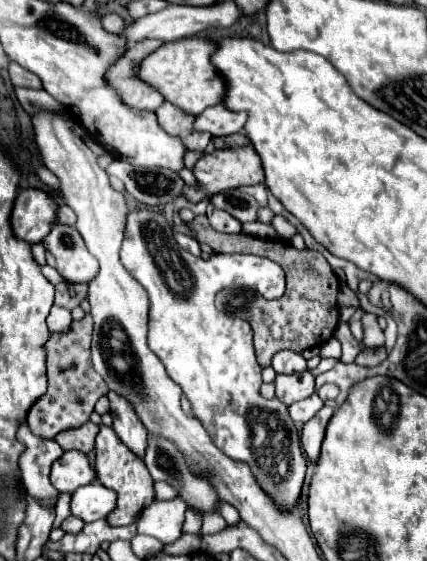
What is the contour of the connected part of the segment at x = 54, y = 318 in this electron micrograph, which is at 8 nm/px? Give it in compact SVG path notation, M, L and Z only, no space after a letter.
M53 305L51 307L51 311L49 311L49 317L47 317L47 325L49 325L49 329L51 331L63 331L63 329L67 329L69 325L71 325L71 313L69 313L69 309L65 309L65 307L57 307L57 305Z

